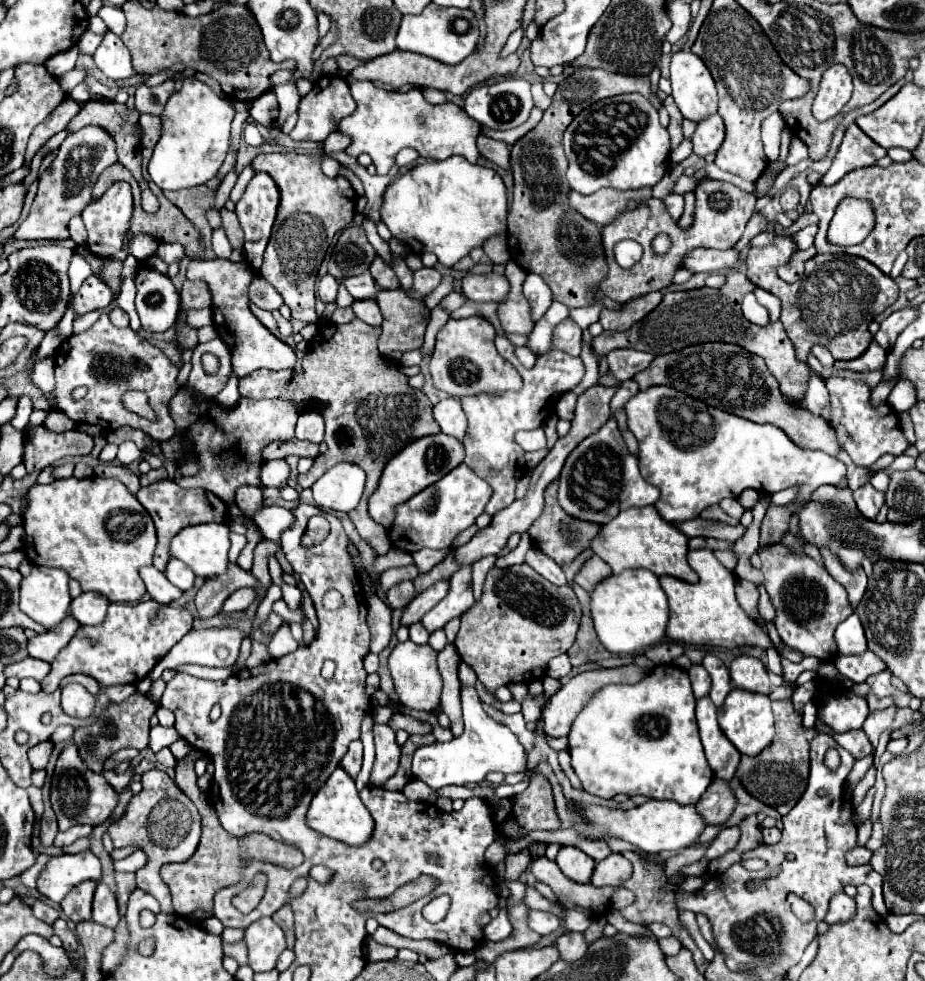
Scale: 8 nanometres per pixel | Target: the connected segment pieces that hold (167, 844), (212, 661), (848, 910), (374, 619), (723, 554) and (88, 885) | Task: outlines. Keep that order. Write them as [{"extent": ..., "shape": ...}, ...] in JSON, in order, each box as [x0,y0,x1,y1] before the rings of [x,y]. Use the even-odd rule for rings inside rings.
[{"extent":[109,769,201,911],"shape":[[[151,769],[143,773],[141,785],[141,793],[133,795],[125,815],[109,825],[109,835],[115,847],[139,845],[149,855],[149,863],[137,873],[137,887],[151,893],[161,903],[163,911],[173,911],[169,887],[161,883],[159,869],[165,863],[187,861],[195,853],[201,837],[201,819],[195,803],[187,799],[183,791],[179,791],[179,787],[169,779],[165,771]]]},{"extent":[148,627,245,681],"shape":[[[211,627],[211,629],[199,629],[199,631],[193,629],[169,651],[169,655],[163,661],[159,661],[155,665],[148,677],[155,681],[161,677],[165,669],[177,669],[183,663],[197,663],[197,665],[205,665],[205,667],[231,667],[231,665],[235,665],[235,661],[239,657],[239,647],[241,647],[243,639],[245,639],[245,633],[237,627],[225,627],[225,629]]]},{"extent":[825,893,855,923],"shape":[[[837,893],[835,897],[831,897],[825,921],[827,923],[839,923],[839,921],[851,919],[853,915],[855,915],[855,899],[851,899],[845,893]]]},{"extent":[367,591,393,653],"shape":[[[367,591],[367,625],[371,631],[371,653],[381,653],[393,635],[391,629],[391,609],[377,597]]]},{"extent":[715,549,739,571],"shape":[[[727,549],[727,551],[717,551],[717,553],[715,553],[715,557],[717,557],[717,559],[719,559],[727,569],[731,569],[731,571],[735,569],[737,559],[739,559],[731,549]]]},{"extent":[61,881,95,921],"shape":[[[83,881],[79,885],[75,885],[67,897],[61,901],[61,909],[63,913],[73,921],[87,921],[91,919],[91,901],[93,901],[93,893],[95,893],[95,881]]]}]

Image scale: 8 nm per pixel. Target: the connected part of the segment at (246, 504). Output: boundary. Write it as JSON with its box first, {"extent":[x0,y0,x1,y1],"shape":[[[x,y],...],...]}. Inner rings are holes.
{"extent":[235,485,263,517],"shape":[[[257,485],[239,487],[237,493],[235,493],[235,501],[239,501],[241,507],[249,513],[249,517],[253,517],[255,511],[263,507],[263,503],[261,503],[261,487],[257,487]]]}

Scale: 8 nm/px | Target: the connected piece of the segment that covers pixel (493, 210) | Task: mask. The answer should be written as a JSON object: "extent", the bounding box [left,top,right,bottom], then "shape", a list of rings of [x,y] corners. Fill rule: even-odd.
{"extent":[381,157,507,267],"shape":[[[463,157],[429,161],[413,167],[387,187],[381,221],[409,251],[431,251],[443,265],[453,267],[471,249],[481,247],[485,239],[507,231],[507,189],[493,169],[471,165]]]}

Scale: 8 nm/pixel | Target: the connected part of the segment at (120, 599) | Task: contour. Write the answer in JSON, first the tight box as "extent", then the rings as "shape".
{"extent":[23,477,155,603],"shape":[[[87,477],[87,479],[59,479],[49,485],[33,485],[27,491],[29,509],[23,513],[23,527],[27,533],[25,555],[35,565],[59,567],[69,573],[71,579],[81,583],[83,591],[95,591],[105,595],[111,603],[135,603],[143,597],[145,587],[139,577],[139,567],[151,565],[155,551],[155,527],[145,507],[119,483],[117,479]]]}

